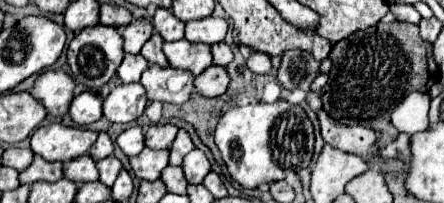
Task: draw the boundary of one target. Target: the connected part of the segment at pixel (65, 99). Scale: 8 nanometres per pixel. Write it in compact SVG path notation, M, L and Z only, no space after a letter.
M47 70L35 80L31 94L45 106L47 114L63 116L75 96L75 82L63 70Z

